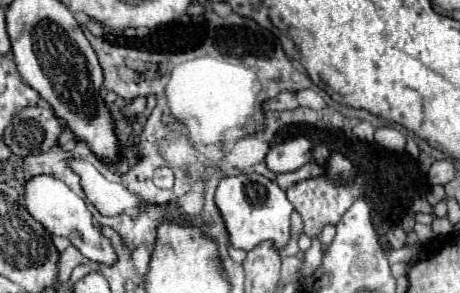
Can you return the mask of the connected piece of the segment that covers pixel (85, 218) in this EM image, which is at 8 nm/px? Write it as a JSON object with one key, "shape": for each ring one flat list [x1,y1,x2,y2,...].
{"shape":[[38,175,38,177,30,179,26,183,26,209,36,221,40,221,46,227,46,231,50,231,52,235,62,235,62,237,70,239,72,245,78,247,84,257,88,257,96,263,102,263,106,267,112,267,118,261,110,239,102,235,86,201,82,197,78,197,76,193,72,193,60,179,54,179,48,175]]}

